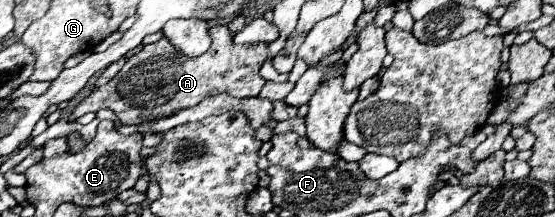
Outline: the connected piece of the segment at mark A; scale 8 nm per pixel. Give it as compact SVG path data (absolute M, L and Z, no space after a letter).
M212 25L210 37L210 49L196 59L186 57L166 37L162 37L158 43L142 47L142 51L132 55L108 85L94 89L72 111L70 121L76 121L84 113L96 113L98 109L106 107L112 109L124 125L138 125L144 117L172 115L178 109L194 107L202 99L218 93L228 93L232 97L258 97L266 83L260 77L260 67L268 57L268 45L234 45L230 31L224 25Z

